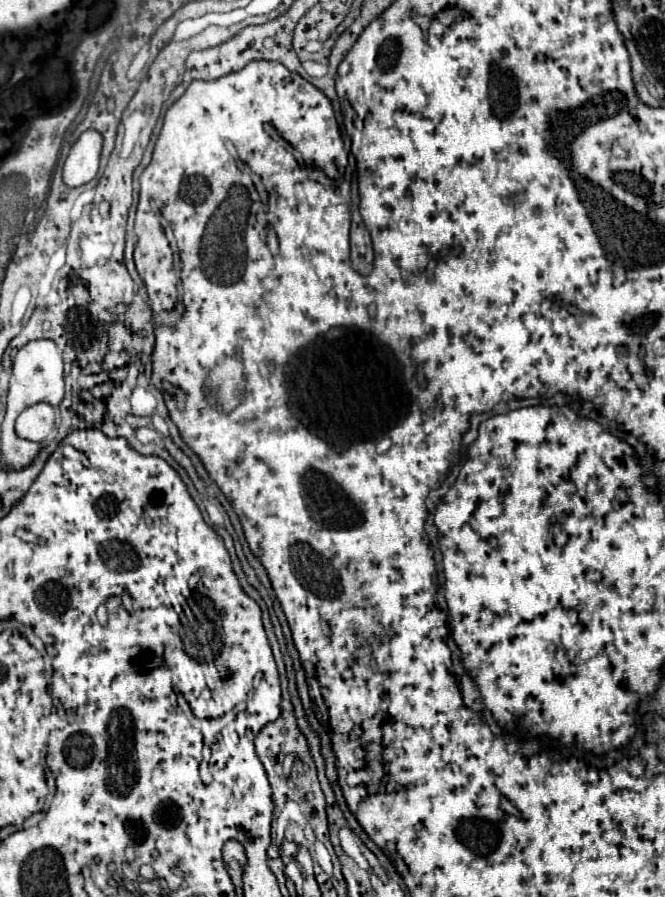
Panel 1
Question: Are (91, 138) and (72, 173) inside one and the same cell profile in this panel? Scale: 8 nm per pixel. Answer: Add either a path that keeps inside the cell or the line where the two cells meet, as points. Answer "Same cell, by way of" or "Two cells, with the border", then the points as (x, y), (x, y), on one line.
Same cell, by way of (78, 156)

